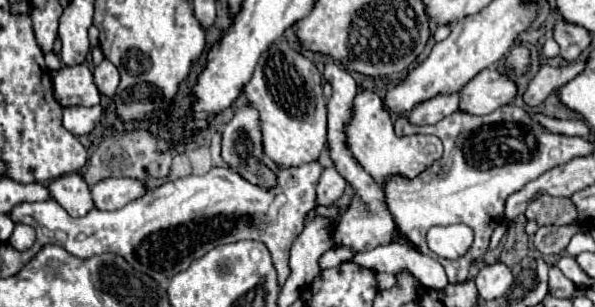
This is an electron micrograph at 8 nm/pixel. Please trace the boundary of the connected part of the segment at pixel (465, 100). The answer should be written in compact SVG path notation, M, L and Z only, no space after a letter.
M486 68L460 90L460 110L466 114L490 114L510 104L518 94L518 84L506 74Z

